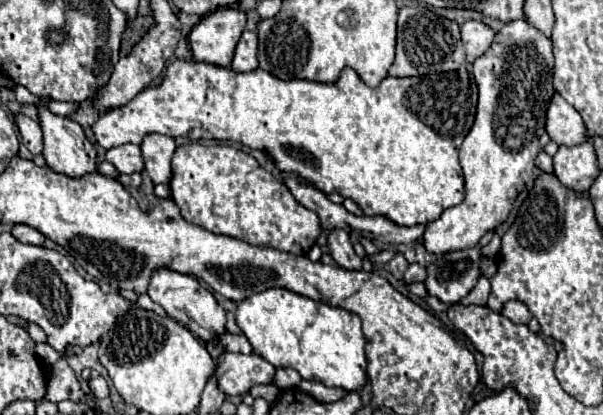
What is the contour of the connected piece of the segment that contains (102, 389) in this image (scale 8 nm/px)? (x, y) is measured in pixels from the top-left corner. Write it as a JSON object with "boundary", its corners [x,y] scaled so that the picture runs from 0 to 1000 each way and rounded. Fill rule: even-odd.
{"boundary":[[[169,906],[153,911],[146,925],[149,925],[149,940],[156,945],[159,959],[176,959],[179,954],[179,925],[176,925],[176,916]]]}

